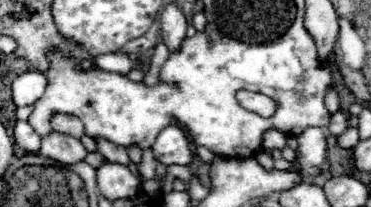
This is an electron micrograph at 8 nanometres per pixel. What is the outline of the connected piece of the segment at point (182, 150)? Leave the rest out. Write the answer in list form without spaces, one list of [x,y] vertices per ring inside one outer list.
[[[178,126],[164,128],[156,136],[156,140],[152,144],[152,152],[154,152],[154,158],[164,166],[190,164],[190,160],[192,160],[192,150],[186,140],[186,134]]]

